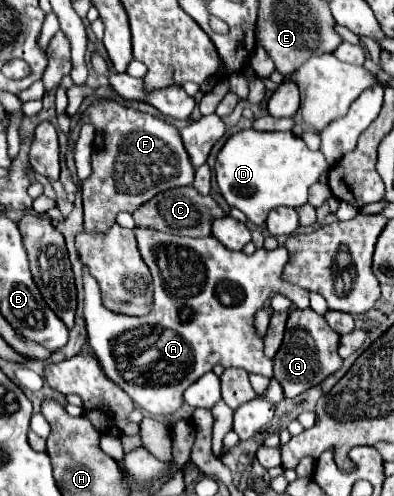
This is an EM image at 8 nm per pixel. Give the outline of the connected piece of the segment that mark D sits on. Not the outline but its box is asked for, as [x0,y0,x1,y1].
[215,128,329,226]

